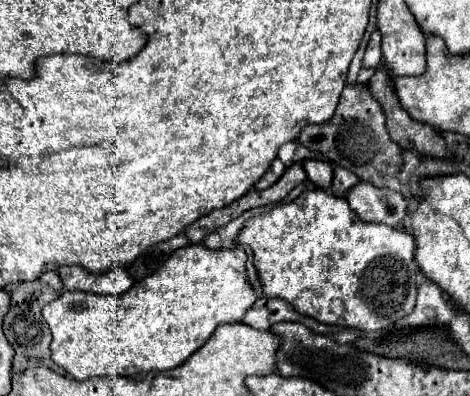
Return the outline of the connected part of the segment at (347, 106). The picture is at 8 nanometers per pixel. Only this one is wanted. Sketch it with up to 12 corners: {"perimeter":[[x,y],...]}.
{"perimeter":[[347,84],[299,142],[383,188],[403,166],[383,110]]}

